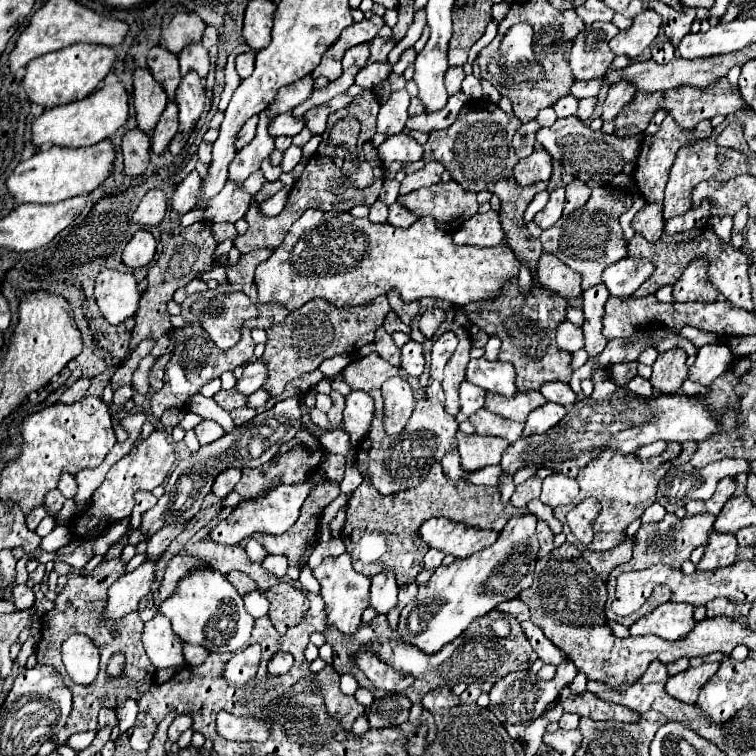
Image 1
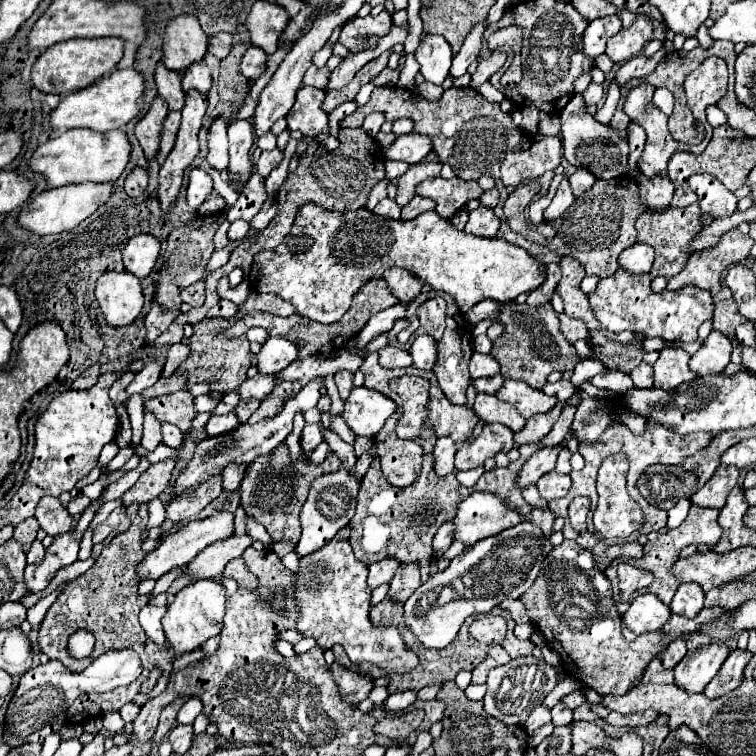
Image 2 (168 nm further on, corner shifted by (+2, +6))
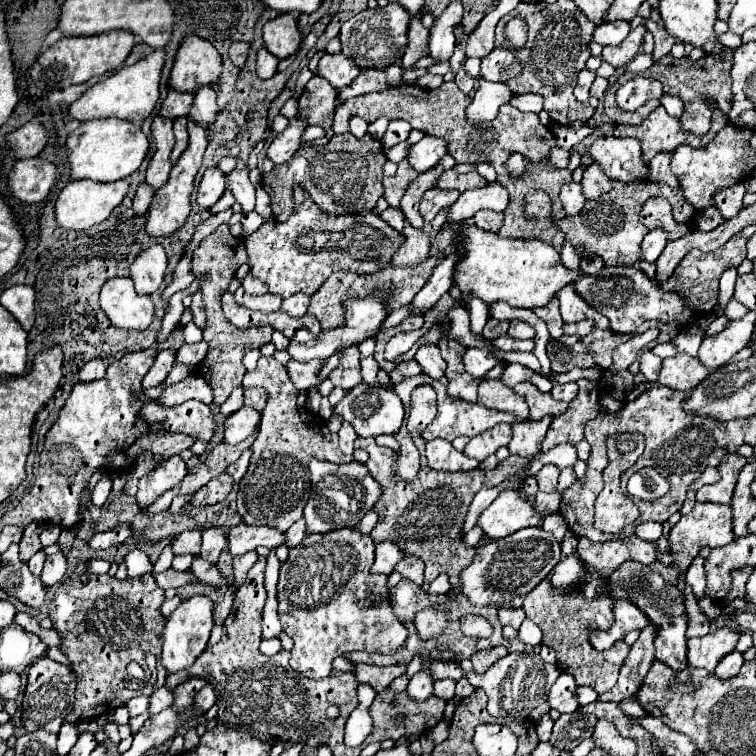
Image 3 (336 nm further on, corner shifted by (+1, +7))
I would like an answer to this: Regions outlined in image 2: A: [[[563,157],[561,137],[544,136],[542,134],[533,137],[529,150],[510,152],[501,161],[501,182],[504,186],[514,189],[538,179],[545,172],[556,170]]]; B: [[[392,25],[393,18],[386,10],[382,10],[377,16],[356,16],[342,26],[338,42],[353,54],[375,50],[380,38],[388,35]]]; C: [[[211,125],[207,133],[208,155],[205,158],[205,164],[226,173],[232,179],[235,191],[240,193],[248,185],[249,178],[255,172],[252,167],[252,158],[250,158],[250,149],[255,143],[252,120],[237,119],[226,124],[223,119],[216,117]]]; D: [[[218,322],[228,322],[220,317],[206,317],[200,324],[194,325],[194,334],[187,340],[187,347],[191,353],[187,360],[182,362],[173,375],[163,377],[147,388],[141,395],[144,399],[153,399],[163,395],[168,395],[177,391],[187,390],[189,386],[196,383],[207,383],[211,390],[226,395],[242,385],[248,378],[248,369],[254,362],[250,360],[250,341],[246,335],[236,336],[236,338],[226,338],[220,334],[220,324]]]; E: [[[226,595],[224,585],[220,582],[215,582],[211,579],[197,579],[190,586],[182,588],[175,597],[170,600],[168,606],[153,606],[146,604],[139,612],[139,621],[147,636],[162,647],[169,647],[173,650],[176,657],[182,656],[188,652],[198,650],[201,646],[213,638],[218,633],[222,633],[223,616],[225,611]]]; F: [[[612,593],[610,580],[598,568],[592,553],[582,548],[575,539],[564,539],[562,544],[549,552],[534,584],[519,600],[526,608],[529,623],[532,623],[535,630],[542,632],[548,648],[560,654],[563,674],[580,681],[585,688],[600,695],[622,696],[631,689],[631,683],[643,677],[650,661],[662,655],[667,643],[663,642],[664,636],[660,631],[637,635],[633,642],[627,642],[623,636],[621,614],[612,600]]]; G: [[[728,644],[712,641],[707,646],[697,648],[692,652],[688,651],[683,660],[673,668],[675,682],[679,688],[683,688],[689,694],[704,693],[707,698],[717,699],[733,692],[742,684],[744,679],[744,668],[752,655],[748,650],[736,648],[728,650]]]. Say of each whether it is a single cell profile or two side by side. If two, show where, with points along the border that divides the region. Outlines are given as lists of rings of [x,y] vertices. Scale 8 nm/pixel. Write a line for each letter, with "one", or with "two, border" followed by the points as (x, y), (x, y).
A: one
B: one
C: two, border (227, 124), (228, 162), (226, 172)
D: one
E: two, border (167, 606), (160, 623), (168, 645)
F: one
G: two, border (730, 651), (717, 672), (705, 686), (703, 692)

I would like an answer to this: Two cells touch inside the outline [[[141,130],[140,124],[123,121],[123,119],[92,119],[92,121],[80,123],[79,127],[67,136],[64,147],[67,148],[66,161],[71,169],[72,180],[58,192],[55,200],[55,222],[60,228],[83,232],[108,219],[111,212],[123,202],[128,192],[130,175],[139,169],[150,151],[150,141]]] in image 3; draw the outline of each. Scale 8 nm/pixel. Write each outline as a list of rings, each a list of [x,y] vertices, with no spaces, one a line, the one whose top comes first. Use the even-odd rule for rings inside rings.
[[[116,118],[92,119],[80,123],[79,127],[67,136],[64,146],[67,148],[66,161],[71,169],[71,179],[113,182],[129,178],[139,169],[150,151],[150,141],[141,130],[140,124]]]
[[[130,178],[119,179],[113,182],[95,182],[92,179],[71,180],[61,191],[55,200],[55,222],[63,230],[74,230],[83,232],[93,225],[98,225],[108,219],[111,212],[123,202]]]

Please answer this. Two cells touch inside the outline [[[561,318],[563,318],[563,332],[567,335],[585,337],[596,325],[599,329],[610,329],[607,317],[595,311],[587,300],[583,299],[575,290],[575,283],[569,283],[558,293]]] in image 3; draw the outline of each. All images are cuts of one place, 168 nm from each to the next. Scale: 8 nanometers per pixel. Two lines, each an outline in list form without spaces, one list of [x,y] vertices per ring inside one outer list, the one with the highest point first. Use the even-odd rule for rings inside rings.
[[[569,283],[566,287],[563,287],[558,293],[558,298],[564,324],[591,319],[597,328],[611,330],[607,317],[600,315],[587,303],[587,300],[579,295],[578,291],[575,290],[575,283]]]
[[[582,319],[582,321],[576,321],[576,323],[564,324],[563,332],[567,335],[576,334],[583,338],[592,331],[594,326],[594,321],[591,319]]]

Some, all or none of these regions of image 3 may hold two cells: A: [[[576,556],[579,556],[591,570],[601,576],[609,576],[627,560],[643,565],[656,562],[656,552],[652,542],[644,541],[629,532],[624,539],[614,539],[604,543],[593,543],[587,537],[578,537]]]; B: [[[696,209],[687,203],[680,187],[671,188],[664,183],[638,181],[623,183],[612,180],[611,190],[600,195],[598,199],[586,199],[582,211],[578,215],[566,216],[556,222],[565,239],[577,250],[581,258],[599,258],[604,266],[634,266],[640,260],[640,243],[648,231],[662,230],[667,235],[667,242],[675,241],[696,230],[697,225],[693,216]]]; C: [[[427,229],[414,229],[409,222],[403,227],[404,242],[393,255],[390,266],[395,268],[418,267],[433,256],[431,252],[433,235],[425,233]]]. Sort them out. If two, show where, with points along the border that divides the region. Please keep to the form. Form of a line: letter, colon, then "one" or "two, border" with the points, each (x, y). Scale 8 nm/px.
A: one
B: two, border (692, 218), (677, 221), (662, 196), (651, 196), (638, 214), (638, 219), (648, 230)
C: one

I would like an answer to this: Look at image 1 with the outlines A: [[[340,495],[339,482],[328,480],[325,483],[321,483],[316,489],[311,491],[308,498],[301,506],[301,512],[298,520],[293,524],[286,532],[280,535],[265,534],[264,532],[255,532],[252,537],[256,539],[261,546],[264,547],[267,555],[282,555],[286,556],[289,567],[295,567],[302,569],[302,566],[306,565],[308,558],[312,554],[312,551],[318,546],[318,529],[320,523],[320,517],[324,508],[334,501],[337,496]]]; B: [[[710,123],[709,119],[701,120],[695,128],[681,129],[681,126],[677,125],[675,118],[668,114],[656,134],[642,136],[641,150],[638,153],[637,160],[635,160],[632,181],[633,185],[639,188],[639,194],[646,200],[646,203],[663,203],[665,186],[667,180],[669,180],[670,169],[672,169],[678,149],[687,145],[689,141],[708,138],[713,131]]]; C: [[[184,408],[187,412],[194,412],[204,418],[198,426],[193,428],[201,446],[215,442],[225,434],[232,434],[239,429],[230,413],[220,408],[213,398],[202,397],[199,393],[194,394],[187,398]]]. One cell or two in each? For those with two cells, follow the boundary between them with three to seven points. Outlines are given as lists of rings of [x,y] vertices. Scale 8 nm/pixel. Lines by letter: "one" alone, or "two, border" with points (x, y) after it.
A: one
B: one
C: two, border (204, 419), (208, 418), (215, 421), (225, 433)

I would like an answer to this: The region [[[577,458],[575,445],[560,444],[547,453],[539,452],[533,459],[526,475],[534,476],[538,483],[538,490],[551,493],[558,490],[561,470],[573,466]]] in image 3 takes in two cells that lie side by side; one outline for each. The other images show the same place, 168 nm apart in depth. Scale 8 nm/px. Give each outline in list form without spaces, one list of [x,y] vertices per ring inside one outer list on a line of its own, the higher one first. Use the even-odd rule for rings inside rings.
[[[569,443],[560,444],[550,449],[547,453],[539,452],[537,456],[535,456],[535,459],[533,459],[526,475],[534,476],[538,473],[540,467],[547,464],[557,465],[557,467],[563,470],[565,467],[573,466],[577,458],[578,455],[575,445]]]
[[[547,464],[539,468],[538,473],[534,475],[535,480],[538,483],[538,490],[544,491],[545,493],[551,493],[558,490],[559,477],[561,468],[557,465]]]

